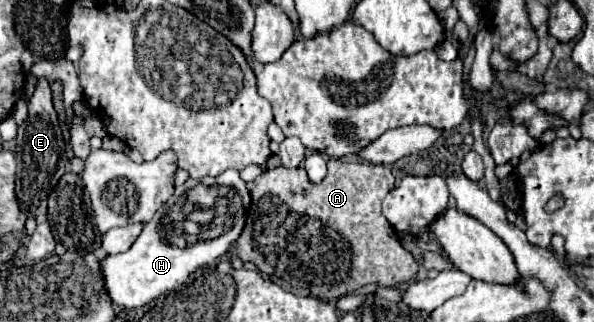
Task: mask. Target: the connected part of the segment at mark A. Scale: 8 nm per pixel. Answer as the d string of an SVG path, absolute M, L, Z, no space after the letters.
M331 158L327 162L329 172L319 186L313 186L307 180L307 174L301 166L267 168L263 174L259 174L253 182L247 184L253 202L249 208L249 218L243 228L243 234L237 240L237 256L243 262L253 262L263 274L273 274L281 280L289 280L295 288L307 288L311 296L323 302L351 294L357 290L357 286L373 282L381 286L399 286L415 278L415 258L399 244L397 232L381 214L381 202L385 194L395 186L395 178L387 166L371 166L373 164Z

